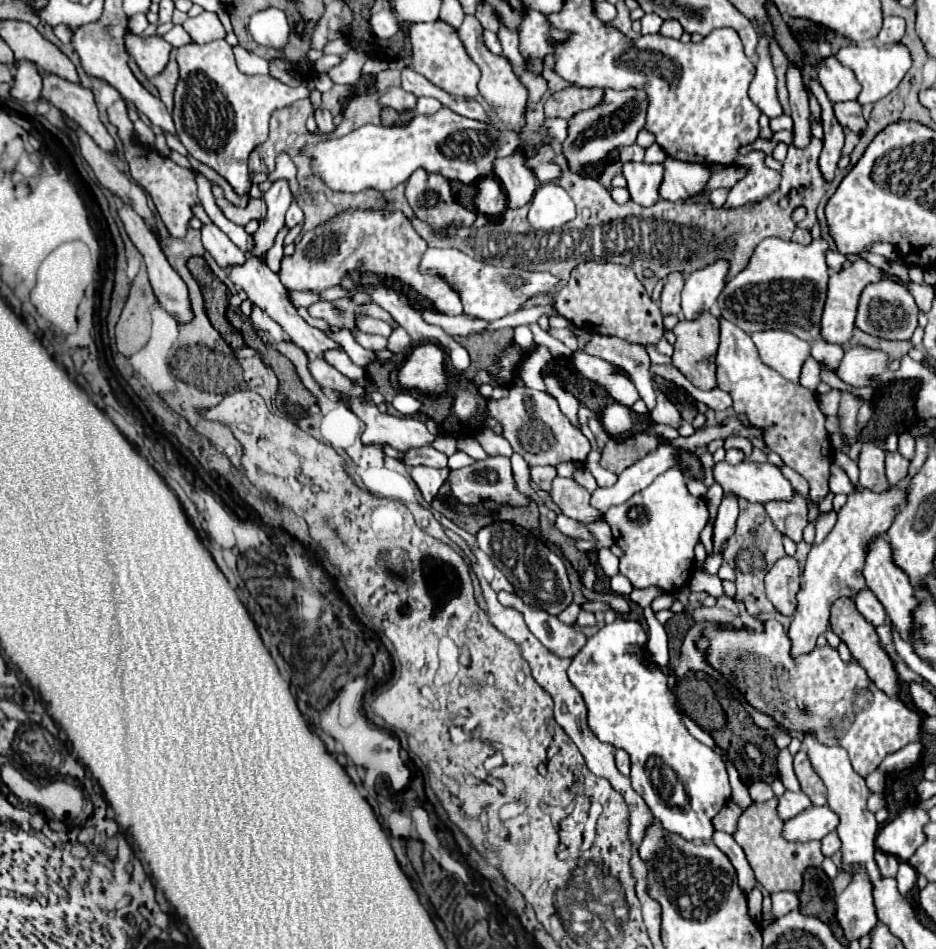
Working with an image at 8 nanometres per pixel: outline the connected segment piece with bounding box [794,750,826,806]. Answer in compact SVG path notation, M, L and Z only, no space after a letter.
M800 750L794 756L794 772L800 780L802 792L812 800L812 804L814 806L824 806L826 804L826 786L824 786L822 778L816 774L816 770L812 768L804 750Z

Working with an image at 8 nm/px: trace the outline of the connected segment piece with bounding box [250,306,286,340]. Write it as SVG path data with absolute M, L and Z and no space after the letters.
M252 306L250 320L252 320L252 324L254 324L256 328L268 332L272 338L276 338L276 340L284 340L284 338L286 338L284 330L282 330L272 318L268 318L268 314L264 314L264 310L260 310L258 306Z

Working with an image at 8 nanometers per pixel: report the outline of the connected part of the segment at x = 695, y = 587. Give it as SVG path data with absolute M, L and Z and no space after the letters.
M704 571L695 572L689 581L691 592L705 591L709 595L719 598L724 594L722 581L718 575L710 575Z

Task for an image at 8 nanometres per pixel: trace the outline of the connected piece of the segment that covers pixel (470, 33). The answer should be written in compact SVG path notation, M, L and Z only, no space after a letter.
M466 16L464 22L462 22L462 28L460 28L460 40L468 52L468 56L474 60L474 64L482 70L482 78L480 78L480 84L478 84L478 90L480 94L484 96L486 102L490 102L496 112L500 114L502 122L506 128L510 130L518 130L518 124L520 124L520 118L522 118L522 112L524 112L524 106L526 106L526 100L528 100L528 90L526 86L520 82L520 78L514 74L512 70L512 64L508 62L508 58L504 56L496 56L492 54L486 44L484 44L484 38L482 38L482 32L484 28L480 26L480 22L474 18L474 16Z

